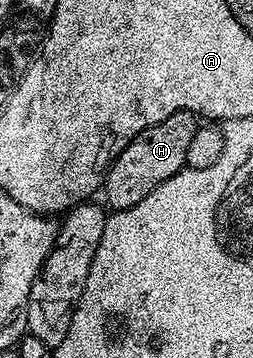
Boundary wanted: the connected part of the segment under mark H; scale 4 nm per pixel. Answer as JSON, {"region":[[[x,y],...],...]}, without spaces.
{"region":[[[185,109],[140,131],[140,135],[136,135],[136,139],[132,139],[132,143],[128,143],[124,151],[120,151],[118,158],[110,162],[104,182],[105,204],[111,210],[136,207],[136,203],[140,203],[144,195],[156,191],[156,187],[160,187],[164,179],[172,179],[172,175],[187,168],[188,146],[192,144],[199,124],[199,118]]]}

